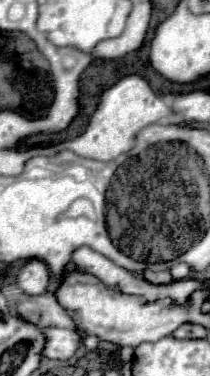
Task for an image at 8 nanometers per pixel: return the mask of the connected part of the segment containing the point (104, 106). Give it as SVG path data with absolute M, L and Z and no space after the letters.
M128 75L128 77L122 77L120 81L116 81L112 87L108 87L102 93L100 103L98 103L96 111L90 115L90 121L82 135L78 135L72 141L64 141L64 143L46 147L44 151L58 153L62 149L70 149L74 153L80 153L80 157L110 161L110 159L116 159L118 155L126 153L134 145L134 137L144 127L148 127L168 115L174 115L174 111L160 97L156 97L156 93L150 89L148 81L142 79L140 75Z

